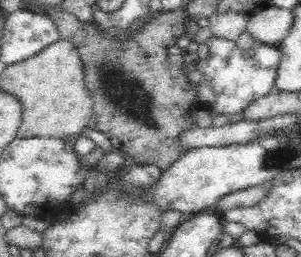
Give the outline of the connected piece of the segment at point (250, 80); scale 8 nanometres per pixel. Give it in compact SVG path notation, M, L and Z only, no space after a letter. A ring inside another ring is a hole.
M211 36L202 45L202 48L202 59L195 67L203 76L202 82L210 86L216 96L214 102L202 105L206 106L211 118L214 118L215 115L224 115L224 117L236 115L253 100L268 94L275 88L281 60L281 53L276 46L256 43L250 50L243 51L236 47L235 42Z

